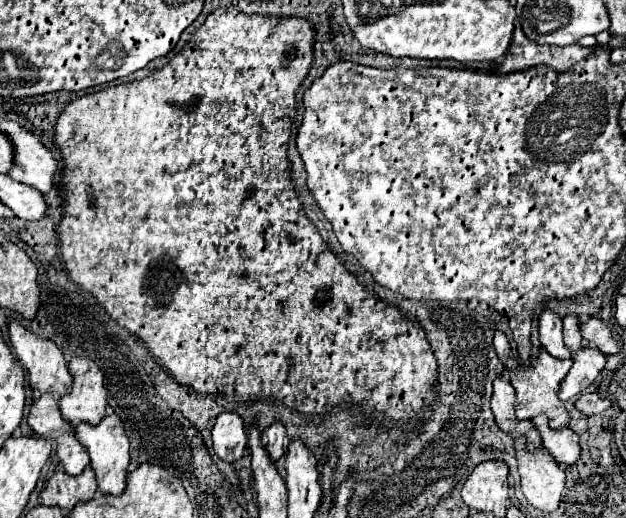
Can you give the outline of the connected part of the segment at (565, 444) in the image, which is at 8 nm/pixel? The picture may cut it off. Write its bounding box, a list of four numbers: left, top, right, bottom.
[531,414,579,464]

